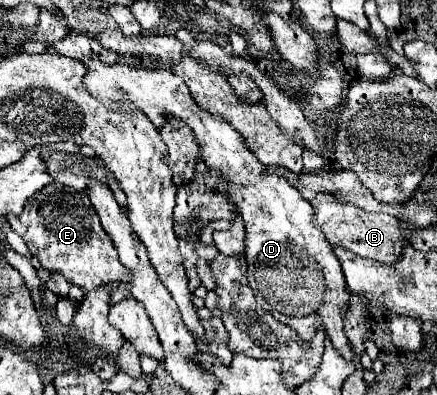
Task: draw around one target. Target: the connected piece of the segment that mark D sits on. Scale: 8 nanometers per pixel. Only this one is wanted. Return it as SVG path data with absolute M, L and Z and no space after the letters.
M98 58L85 59L83 63L88 70L84 76L84 88L106 108L118 110L122 108L122 102L128 100L136 110L144 112L156 128L166 122L166 114L178 116L192 128L202 160L226 180L228 198L237 206L244 220L248 282L260 302L266 298L268 302L270 298L276 298L278 302L280 298L280 308L276 304L272 310L274 318L292 326L304 340L312 338L316 328L322 324L336 350L354 362L356 356L350 352L348 338L344 338L342 330L344 306L350 294L346 292L346 280L332 244L312 224L312 204L304 200L294 186L284 182L284 178L264 174L264 166L244 146L240 134L216 114L202 110L188 94L184 80L172 74L172 70L128 64L108 66Z

